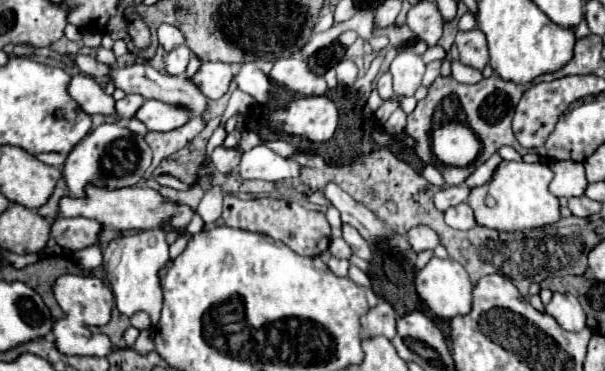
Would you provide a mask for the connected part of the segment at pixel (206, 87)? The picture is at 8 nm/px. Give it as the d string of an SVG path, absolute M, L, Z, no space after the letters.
M203 62L197 74L193 76L193 84L203 92L207 98L221 98L231 80L233 80L233 66L223 62Z

